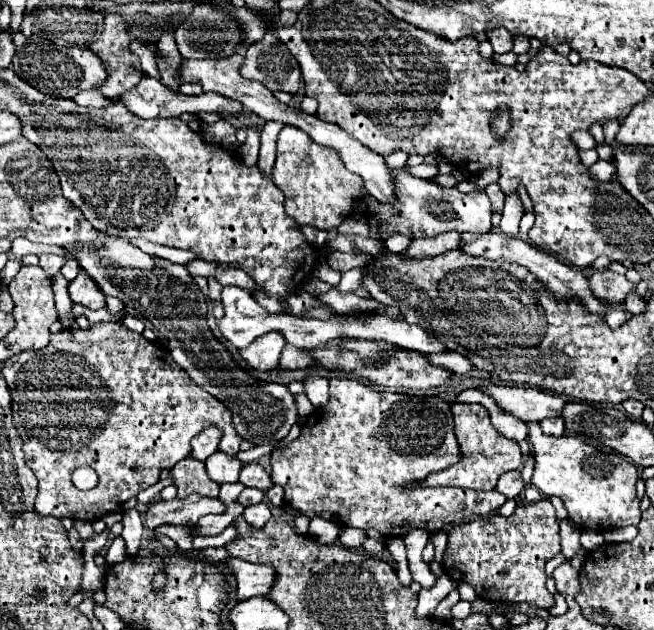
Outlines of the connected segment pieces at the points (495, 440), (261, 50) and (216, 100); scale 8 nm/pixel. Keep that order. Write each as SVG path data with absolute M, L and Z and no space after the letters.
M453 404L453 418L455 418L455 436L457 436L459 448L461 448L461 460L451 468L429 474L423 482L407 482L405 490L413 490L415 486L431 486L431 488L457 486L457 488L471 488L471 490L493 490L497 484L497 478L503 472L517 470L523 464L519 444L511 438L505 438L503 434L499 434L493 428L485 406L481 406L481 404Z
M267 30L265 36L251 44L245 52L241 76L257 80L269 90L283 90L295 94L301 86L301 70L295 56L275 38L275 30Z
M143 78L133 90L123 94L119 100L133 114L137 114L141 118L173 118L173 116L179 116L183 112L221 112L221 114L239 116L243 112L243 106L239 106L239 102L231 102L229 98L223 98L221 94L207 94L205 92L205 94L199 94L199 96L185 96L185 94L169 90L167 86L163 86L155 78Z

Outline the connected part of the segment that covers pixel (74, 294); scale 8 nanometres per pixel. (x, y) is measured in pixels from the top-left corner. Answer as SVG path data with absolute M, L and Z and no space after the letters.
M79 268L79 274L73 282L69 282L69 296L73 302L79 302L89 308L105 308L105 294L95 286L91 276Z

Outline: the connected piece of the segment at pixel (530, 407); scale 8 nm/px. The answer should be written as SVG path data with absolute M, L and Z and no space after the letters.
M485 384L479 386L479 390L489 394L503 412L513 414L523 422L539 422L549 416L561 416L561 408L565 404L563 396L555 396L537 388Z

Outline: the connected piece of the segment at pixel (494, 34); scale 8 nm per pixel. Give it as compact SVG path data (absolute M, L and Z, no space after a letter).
M497 26L497 28L489 30L487 36L489 36L489 42L493 44L493 50L497 54L505 54L505 52L513 50L513 36L503 26Z

